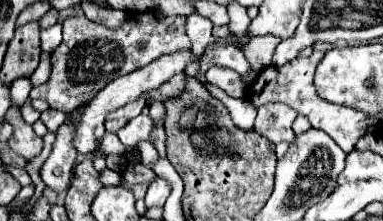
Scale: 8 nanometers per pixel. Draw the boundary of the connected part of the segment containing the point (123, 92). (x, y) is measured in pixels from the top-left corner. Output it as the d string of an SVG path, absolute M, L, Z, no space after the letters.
M177 51L177 53L173 53L173 55L163 55L163 57L159 57L157 61L149 63L149 65L143 67L143 69L137 69L137 71L133 71L133 73L129 73L129 75L123 75L123 77L117 77L115 81L111 81L105 89L101 89L101 91L83 107L83 111L81 111L77 117L69 117L69 119L67 119L69 123L75 125L75 149L77 149L79 153L83 153L83 155L91 153L91 151L101 143L101 139L103 139L103 133L105 133L105 115L107 115L107 113L111 113L111 111L115 111L115 109L127 105L129 101L137 101L137 99L143 95L143 91L157 89L157 87L159 87L161 83L165 83L169 77L173 77L173 75L179 73L179 71L183 71L191 61L193 61L193 53L191 53L191 51L189 51L189 53Z

